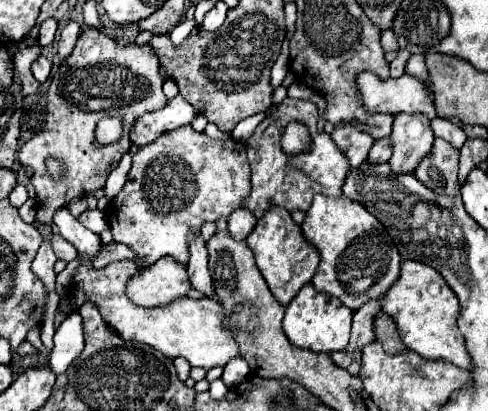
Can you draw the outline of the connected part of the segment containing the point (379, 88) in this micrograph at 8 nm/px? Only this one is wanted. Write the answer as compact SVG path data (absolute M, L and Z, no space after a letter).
M374 73L356 75L364 109L368 113L424 113L436 117L432 91L412 75L398 79L378 79Z

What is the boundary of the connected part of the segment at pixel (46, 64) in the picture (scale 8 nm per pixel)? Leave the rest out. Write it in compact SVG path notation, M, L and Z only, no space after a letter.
M40 55L40 57L32 63L32 75L36 77L38 83L44 83L44 81L48 79L50 69L52 69L52 63L50 63L44 55Z

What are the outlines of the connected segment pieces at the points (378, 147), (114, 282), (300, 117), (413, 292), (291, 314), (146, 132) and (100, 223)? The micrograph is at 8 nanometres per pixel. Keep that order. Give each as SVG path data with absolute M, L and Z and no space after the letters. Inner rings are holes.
M384 137L380 141L376 141L370 149L370 155L368 155L368 163L386 163L392 155L392 147L390 147L390 139Z
M84 261L72 275L70 289L84 291L86 301L92 301L100 315L108 321L108 327L114 329L126 341L140 341L156 351L164 353L170 359L184 357L192 367L212 369L216 365L226 365L232 357L238 357L238 345L230 331L222 329L224 309L216 299L176 299L168 307L138 307L126 297L126 283L136 273L136 263L116 261L104 269L94 269L92 261Z
M286 97L278 109L268 115L264 121L258 123L254 135L248 139L248 161L252 167L252 191L248 199L244 199L244 209L252 211L256 217L264 215L264 211L272 205L280 205L288 211L306 211L312 205L314 195L322 193L328 197L342 197L342 185L348 177L350 163L346 155L334 145L332 137L328 133L318 131L318 109L316 103L306 103L298 99ZM290 121L302 121L308 125L312 135L312 149L308 153L300 155L284 155L280 149L280 135L284 131L284 125Z
M402 261L400 277L382 299L382 311L396 321L402 343L420 353L424 359L444 359L462 369L472 367L464 345L464 335L456 325L460 303L446 281L432 267L418 261Z
M310 283L304 285L298 291L298 295L286 305L286 315L282 319L282 327L290 343L314 353L342 351L350 339L350 323L352 323L352 311L344 307L340 299L330 297L326 293L318 293Z
M178 95L164 109L142 115L130 129L130 143L136 147L154 143L162 133L192 123L196 115L196 109L182 95Z
M98 209L82 213L82 215L78 217L78 221L80 221L80 223L86 227L86 229L94 231L96 235L100 235L104 229L108 229L108 221L106 221L106 215L104 215L102 211L98 211Z

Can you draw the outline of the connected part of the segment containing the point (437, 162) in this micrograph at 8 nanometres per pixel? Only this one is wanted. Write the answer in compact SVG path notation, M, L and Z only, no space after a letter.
M436 139L430 155L418 165L416 179L438 195L460 195L458 151L444 139Z

